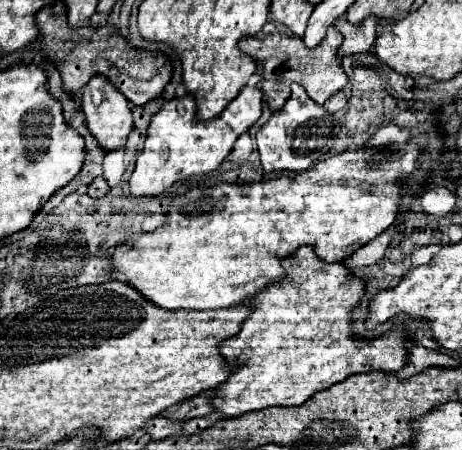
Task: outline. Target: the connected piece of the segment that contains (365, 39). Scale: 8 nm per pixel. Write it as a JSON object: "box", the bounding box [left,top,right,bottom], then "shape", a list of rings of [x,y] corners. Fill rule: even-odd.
{"box":[337,18,375,56],"shape":[[[367,18],[359,28],[349,26],[345,20],[337,20],[339,32],[343,34],[343,44],[339,46],[339,56],[351,56],[357,52],[369,52],[375,42],[375,18]]]}

